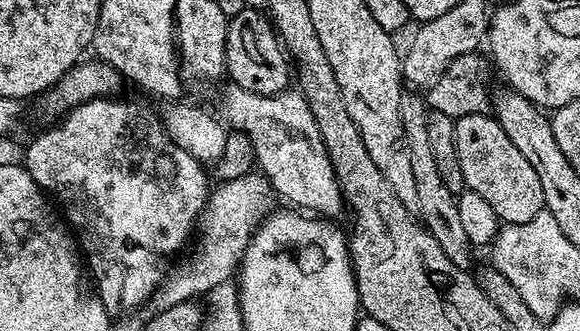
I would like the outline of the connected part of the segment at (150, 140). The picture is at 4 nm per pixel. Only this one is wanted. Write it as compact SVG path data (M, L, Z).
M121 96L96 97L69 110L58 120L61 121L58 125L43 130L30 145L24 146L23 164L25 170L31 175L31 179L35 179L35 183L40 189L45 190L46 194L52 195L55 201L55 196L57 196L56 204L59 209L59 204L61 204L60 212L63 214L64 220L79 234L79 248L84 260L87 262L88 268L90 265L97 272L96 292L110 302L113 300L118 301L121 305L137 305L140 301L141 304L148 302L149 298L153 296L153 292L157 290L157 286L161 284L163 270L166 268L165 260L176 251L177 237L185 237L189 232L190 236L194 232L195 226L200 222L201 214L205 212L205 205L209 202L211 184L209 185L209 177L205 174L206 166L202 162L196 161L183 147L179 147L179 143L173 141L165 129L165 122L160 112L156 113L145 101L128 101L127 98Z

